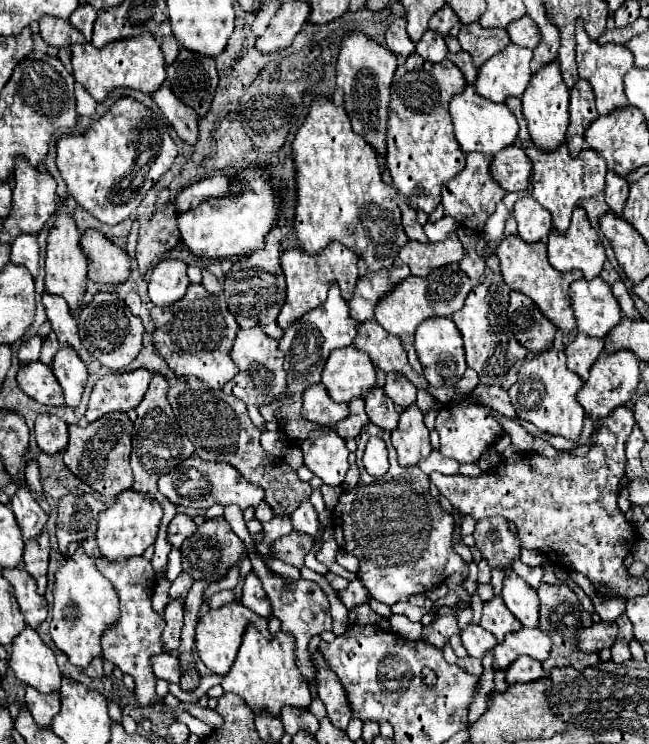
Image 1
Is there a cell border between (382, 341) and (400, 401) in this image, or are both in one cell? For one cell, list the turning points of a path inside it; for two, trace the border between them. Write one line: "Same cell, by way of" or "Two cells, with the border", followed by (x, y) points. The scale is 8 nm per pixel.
Two cells, with the border (387, 373), (401, 373), (418, 388)

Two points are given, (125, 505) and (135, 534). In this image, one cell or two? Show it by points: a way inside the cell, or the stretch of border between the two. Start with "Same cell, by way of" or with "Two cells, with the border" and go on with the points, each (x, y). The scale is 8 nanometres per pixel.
Same cell, by way of (135, 518)

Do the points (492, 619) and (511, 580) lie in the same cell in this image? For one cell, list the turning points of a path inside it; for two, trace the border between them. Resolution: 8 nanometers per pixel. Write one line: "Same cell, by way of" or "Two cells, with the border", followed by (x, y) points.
Two cells, with the border (501, 596), (502, 602), (505, 602), (510, 614), (513, 614), (514, 618), (517, 618), (518, 622), (522, 623), (522, 626)

